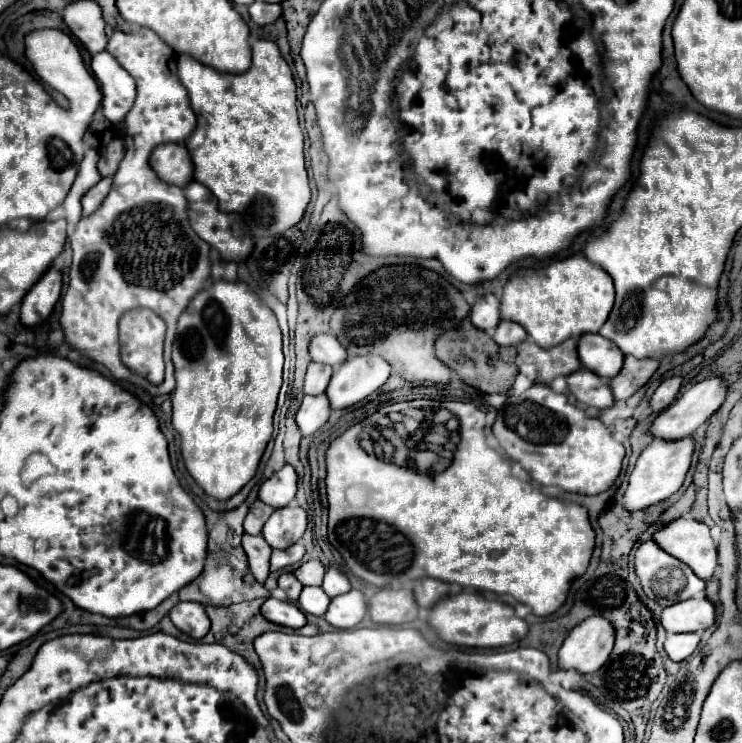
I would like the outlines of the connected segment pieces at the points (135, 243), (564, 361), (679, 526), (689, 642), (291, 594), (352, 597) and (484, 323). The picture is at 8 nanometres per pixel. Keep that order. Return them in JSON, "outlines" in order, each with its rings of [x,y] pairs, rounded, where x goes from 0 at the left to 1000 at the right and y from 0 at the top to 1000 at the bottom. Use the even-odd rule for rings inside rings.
{"outlines":[[[[189,36],[181,44],[154,42],[143,66],[181,104],[186,128],[178,149],[167,160],[173,206],[154,236],[151,257],[129,287],[113,292],[102,303],[102,311],[94,319],[100,343],[94,357],[94,384],[84,402],[81,440],[92,464],[111,480],[140,491],[154,510],[175,513],[210,534],[226,532],[235,524],[229,470],[237,432],[253,413],[256,402],[283,378],[283,332],[256,306],[253,268],[248,257],[216,244],[205,230],[199,211],[218,192],[251,192],[264,174],[264,155],[256,144],[251,117],[240,106],[237,71],[208,42],[197,36]],[[159,432],[162,480],[156,475]],[[162,483],[175,499],[197,507],[213,521],[186,518]]],[[[712,456],[698,467],[695,491],[701,502],[712,505],[720,515],[741,518],[749,507],[755,505],[765,507],[774,499],[784,497],[776,462],[779,462],[776,456],[765,456],[765,462],[755,462],[755,467],[733,472],[730,467],[722,467],[722,462]]],[[[911,699],[881,720],[881,728],[911,752],[922,755],[946,782],[962,777],[968,763],[968,736],[957,712],[935,699]]],[[[914,852],[914,855],[900,855],[895,873],[906,890],[922,890],[930,884],[943,865],[943,852]]],[[[380,771],[377,779],[375,779],[375,787],[388,798],[388,806],[391,806],[391,809],[399,809],[402,801],[404,801],[404,795],[407,795],[407,787],[404,787],[404,782],[399,779],[396,771]]],[[[474,793],[464,801],[450,803],[437,830],[453,847],[474,847],[488,836],[493,825],[496,825],[496,806],[491,803],[488,795]]],[[[655,397],[633,419],[636,437],[655,445],[655,448],[660,448],[660,451],[671,440],[674,429],[677,429],[674,427],[674,402],[668,397]]]]}

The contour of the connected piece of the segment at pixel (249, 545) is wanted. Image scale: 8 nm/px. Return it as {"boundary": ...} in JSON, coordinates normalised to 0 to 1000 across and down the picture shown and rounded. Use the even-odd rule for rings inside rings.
{"boundary":[[[329,720],[326,734],[329,734],[329,742],[334,747],[337,769],[345,774],[345,779],[350,785],[356,785],[358,777],[364,774],[364,742],[367,742],[367,736],[350,720],[348,723],[345,720]],[[356,766],[358,766],[358,777],[356,777]]]}

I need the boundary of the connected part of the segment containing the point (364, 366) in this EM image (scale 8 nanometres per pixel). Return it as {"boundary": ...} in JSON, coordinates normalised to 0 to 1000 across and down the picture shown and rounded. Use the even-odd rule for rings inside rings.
{"boundary":[[[507,478],[477,480],[450,497],[439,534],[447,550],[469,550],[504,526],[509,526],[526,510],[528,494]]]}

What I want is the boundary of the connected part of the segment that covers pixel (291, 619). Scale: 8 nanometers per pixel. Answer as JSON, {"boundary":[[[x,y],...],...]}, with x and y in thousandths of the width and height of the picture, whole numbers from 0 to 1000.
{"boundary":[[[369,803],[356,809],[353,828],[367,838],[394,844],[394,847],[402,847],[402,844],[412,841],[412,828],[404,822],[402,814],[396,814],[391,809],[375,809]]]}

